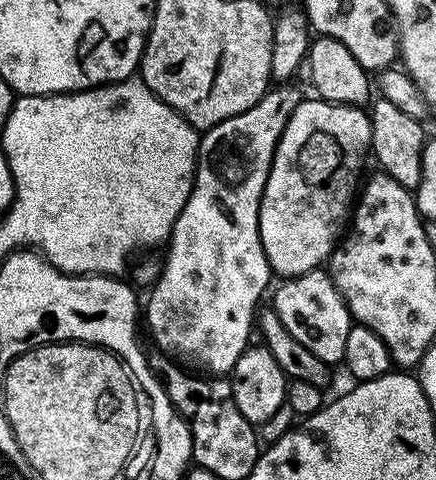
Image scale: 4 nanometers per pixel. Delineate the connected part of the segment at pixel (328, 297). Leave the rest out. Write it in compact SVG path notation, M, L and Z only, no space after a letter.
M317 269L299 275L293 279L285 279L279 284L276 296L273 297L271 306L278 313L282 325L294 337L294 341L302 341L314 357L322 357L329 365L336 365L344 358L346 337L354 325L352 314L344 304L344 298L338 293L332 276L327 270Z

